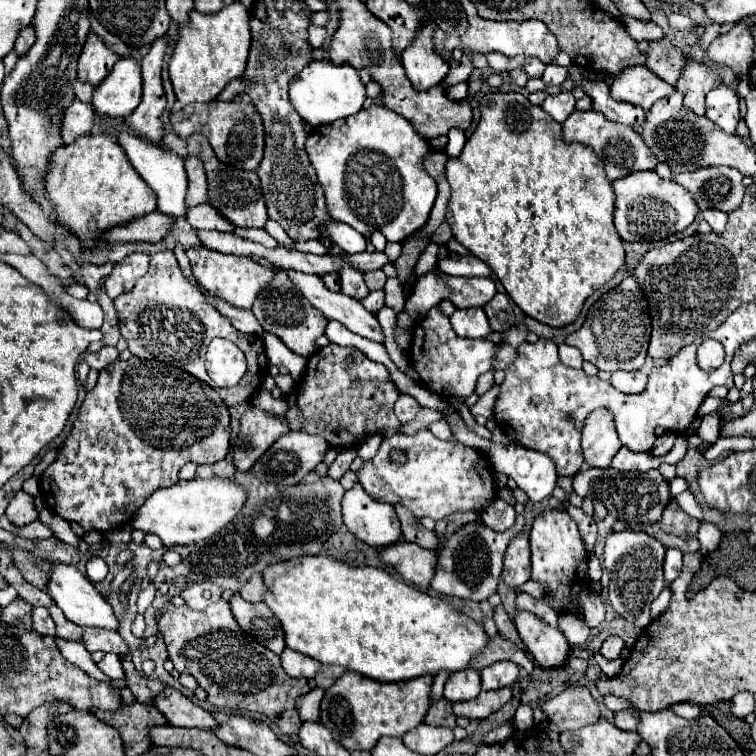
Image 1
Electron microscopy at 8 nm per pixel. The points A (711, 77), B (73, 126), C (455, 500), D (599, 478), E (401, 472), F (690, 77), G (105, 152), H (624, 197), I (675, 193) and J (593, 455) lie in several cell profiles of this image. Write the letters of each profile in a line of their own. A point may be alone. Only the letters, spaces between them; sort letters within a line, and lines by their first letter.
A F
B
C E
D
G
H I
J

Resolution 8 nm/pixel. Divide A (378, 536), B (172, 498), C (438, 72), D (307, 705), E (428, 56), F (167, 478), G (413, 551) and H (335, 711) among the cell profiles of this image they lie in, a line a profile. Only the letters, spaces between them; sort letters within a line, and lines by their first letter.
A
B
C E
D
F
G
H

